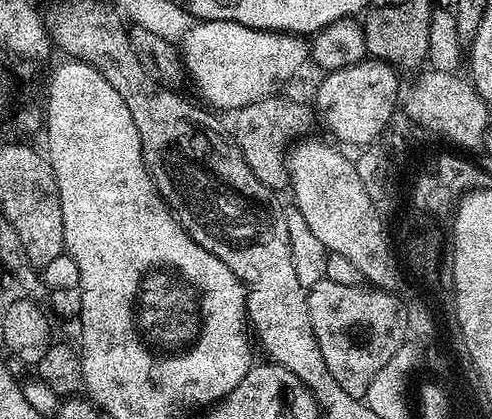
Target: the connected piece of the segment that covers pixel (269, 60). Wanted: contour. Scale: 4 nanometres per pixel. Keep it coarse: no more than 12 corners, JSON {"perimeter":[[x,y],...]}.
{"perimeter":[[227,20],[180,39],[200,101],[236,112],[276,95],[306,39]]}

